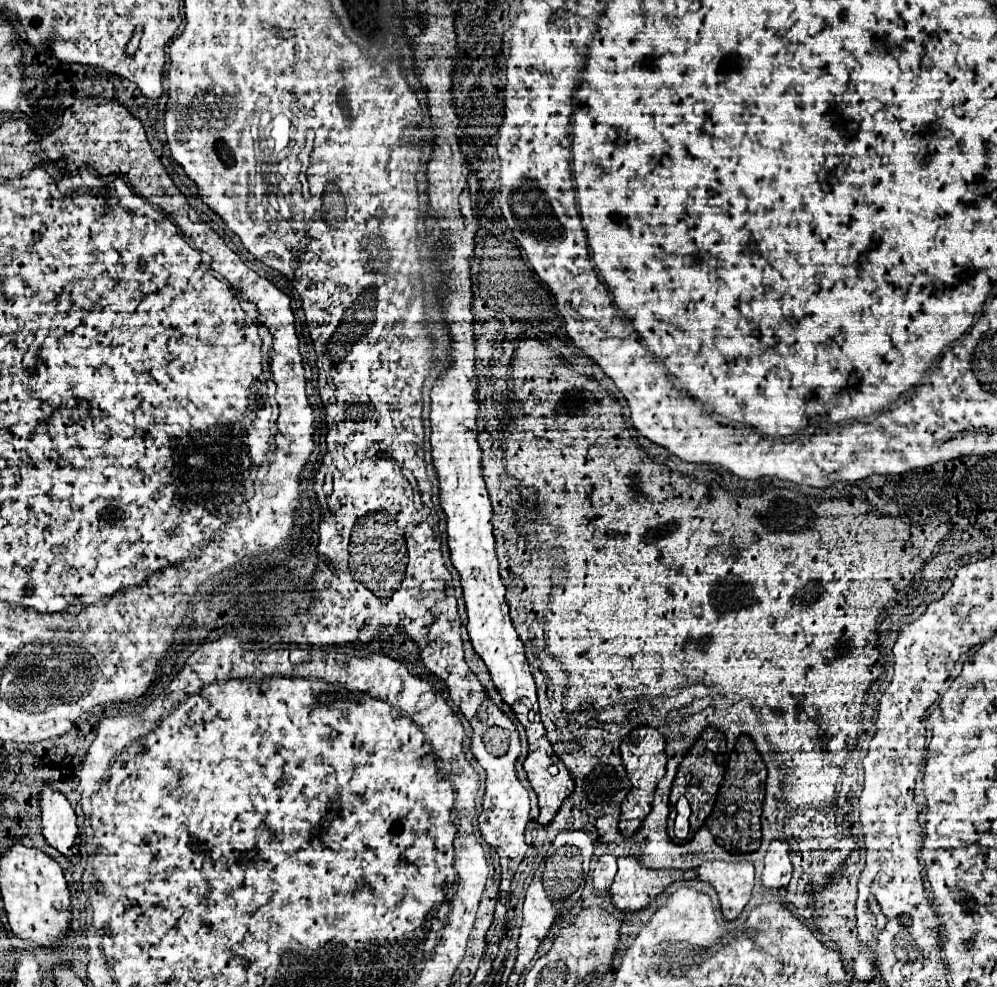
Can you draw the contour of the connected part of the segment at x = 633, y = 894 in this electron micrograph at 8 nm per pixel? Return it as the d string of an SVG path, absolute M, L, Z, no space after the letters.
M635 857L619 859L619 871L611 885L613 907L627 913L637 913L669 887L669 869L653 871L641 867Z

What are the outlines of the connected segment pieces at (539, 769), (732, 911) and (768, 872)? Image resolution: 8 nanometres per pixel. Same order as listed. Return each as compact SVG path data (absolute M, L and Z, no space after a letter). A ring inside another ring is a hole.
M519 701L519 703L513 705L513 711L515 711L517 719L521 721L521 725L525 727L527 741L529 741L529 753L525 757L523 769L525 769L527 779L529 779L529 783L531 783L531 787L537 793L537 799L539 799L539 817L537 817L537 823L547 825L557 815L557 811L563 805L563 801L573 793L573 779L571 779L569 771L565 769L565 765L559 761L559 757L553 753L551 743L545 737L545 727L543 727L543 723L539 719L539 713L537 713L535 705L533 703L525 705L525 703ZM551 767L557 767L557 771L553 773Z
M707 861L699 867L701 881L713 885L719 895L721 911L727 921L733 921L741 915L745 905L751 899L755 869L749 861L725 863L725 861Z
M773 841L765 855L765 871L761 883L767 889L787 887L793 877L793 867L789 861L789 847L785 841Z

